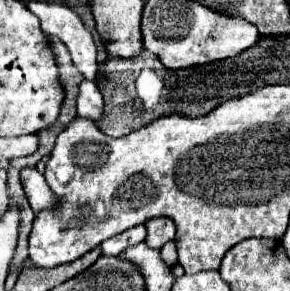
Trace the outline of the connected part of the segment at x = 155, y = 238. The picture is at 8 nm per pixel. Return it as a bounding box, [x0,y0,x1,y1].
[146,217,176,249]

